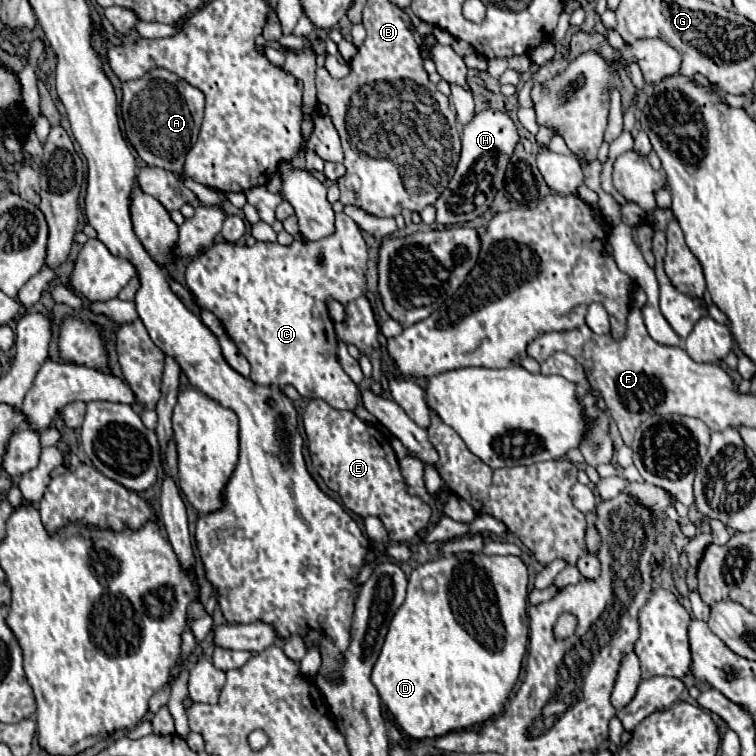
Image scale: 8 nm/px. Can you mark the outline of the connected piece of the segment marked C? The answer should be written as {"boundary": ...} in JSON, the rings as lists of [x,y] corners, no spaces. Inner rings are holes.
{"boundary":[[[344,212],[336,214],[336,230],[318,242],[294,242],[292,246],[280,246],[256,242],[254,246],[238,246],[230,242],[218,242],[188,264],[186,284],[196,296],[202,310],[212,312],[224,326],[226,334],[238,346],[240,354],[250,362],[250,380],[256,384],[286,386],[292,384],[302,398],[322,398],[332,408],[354,410],[360,400],[358,386],[342,370],[336,352],[338,340],[334,324],[328,316],[326,300],[336,298],[342,304],[358,298],[366,288],[366,260],[368,248],[360,228]]]}

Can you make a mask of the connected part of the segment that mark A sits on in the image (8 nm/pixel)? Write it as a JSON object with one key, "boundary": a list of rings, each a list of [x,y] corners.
{"boundary":[[[154,68],[138,80],[122,84],[122,120],[126,136],[148,166],[182,174],[184,158],[194,146],[204,114],[204,94],[164,68]]]}

